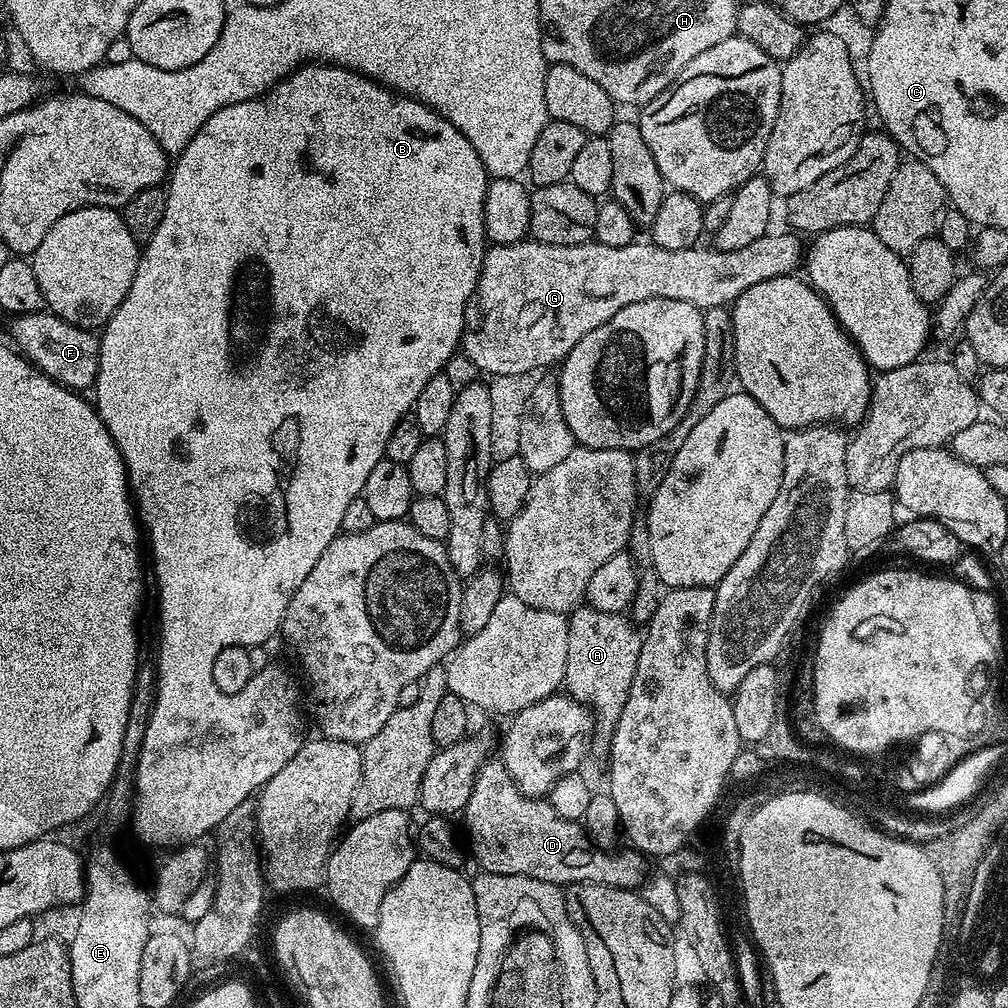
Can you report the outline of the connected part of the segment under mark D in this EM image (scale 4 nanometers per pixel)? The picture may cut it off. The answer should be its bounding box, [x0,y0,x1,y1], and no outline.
[462,758,646,890]

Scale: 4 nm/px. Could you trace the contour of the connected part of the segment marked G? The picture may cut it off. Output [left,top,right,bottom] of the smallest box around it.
[462,231,801,377]

